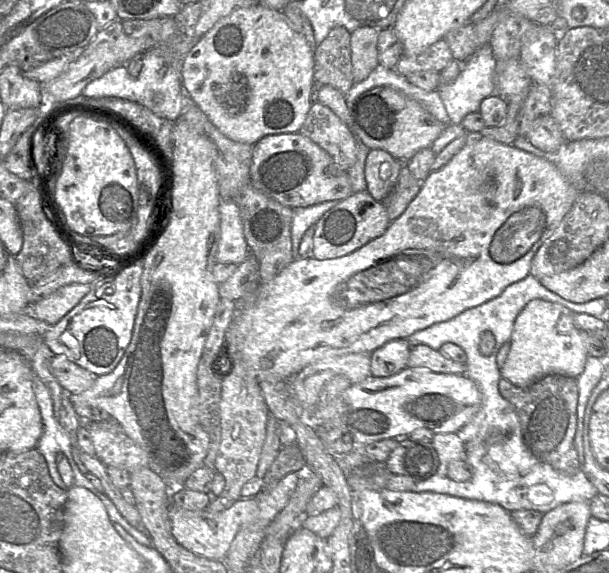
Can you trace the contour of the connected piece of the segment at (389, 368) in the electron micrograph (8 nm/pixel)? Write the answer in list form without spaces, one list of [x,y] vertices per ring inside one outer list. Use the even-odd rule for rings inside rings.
[[[395,339],[370,353],[370,372],[374,377],[393,376],[408,367],[411,346],[406,339]]]

